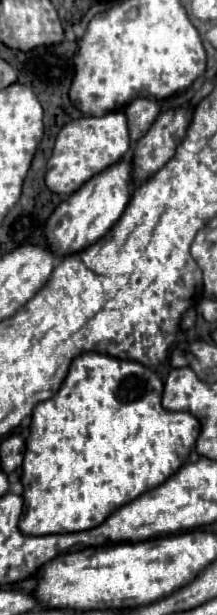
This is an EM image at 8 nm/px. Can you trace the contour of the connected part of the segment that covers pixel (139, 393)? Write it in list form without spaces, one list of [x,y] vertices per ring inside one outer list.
[[[97,352],[75,358],[59,392],[39,402],[33,412],[21,472],[21,484],[25,488],[25,514],[19,522],[21,532],[43,536],[91,530],[103,524],[117,508],[173,476],[195,448],[201,424],[191,412],[165,410],[161,406],[161,394],[161,378],[139,362]]]

